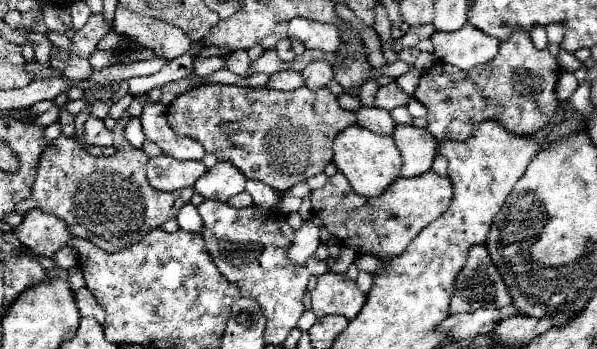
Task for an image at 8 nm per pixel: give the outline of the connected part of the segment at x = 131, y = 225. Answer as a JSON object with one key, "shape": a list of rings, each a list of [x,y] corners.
{"shape":[[[58,136],[42,154],[32,194],[18,204],[16,214],[26,216],[30,210],[42,210],[64,220],[72,236],[90,240],[110,254],[126,250],[150,230],[176,218],[178,210],[194,194],[192,188],[174,192],[154,190],[146,180],[146,162],[148,156],[128,142],[118,146],[114,156],[92,156],[74,138]]]}

